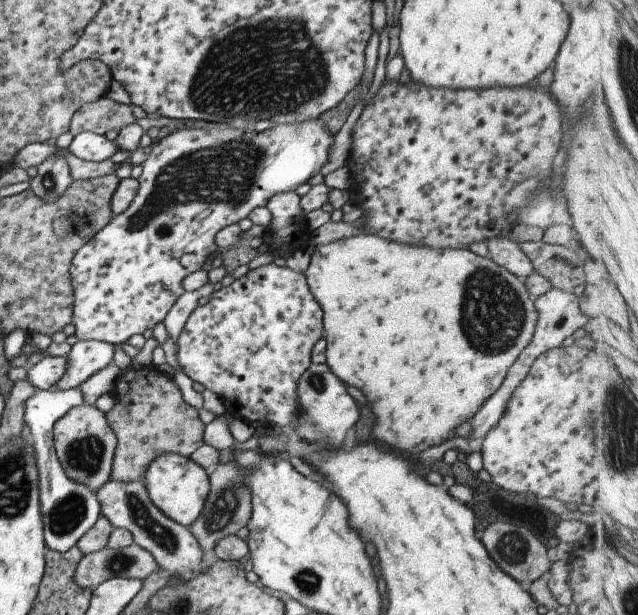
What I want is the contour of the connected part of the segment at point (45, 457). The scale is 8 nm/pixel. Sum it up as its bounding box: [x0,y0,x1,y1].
[23,389,99,552]

